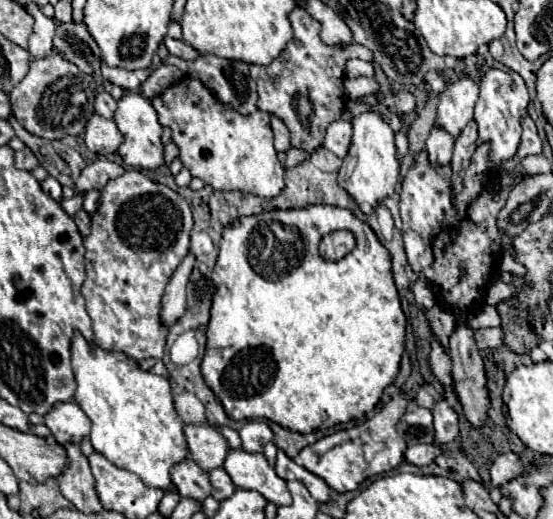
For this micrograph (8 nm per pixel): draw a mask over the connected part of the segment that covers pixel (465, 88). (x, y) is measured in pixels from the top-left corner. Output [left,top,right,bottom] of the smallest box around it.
[435,77,479,137]

